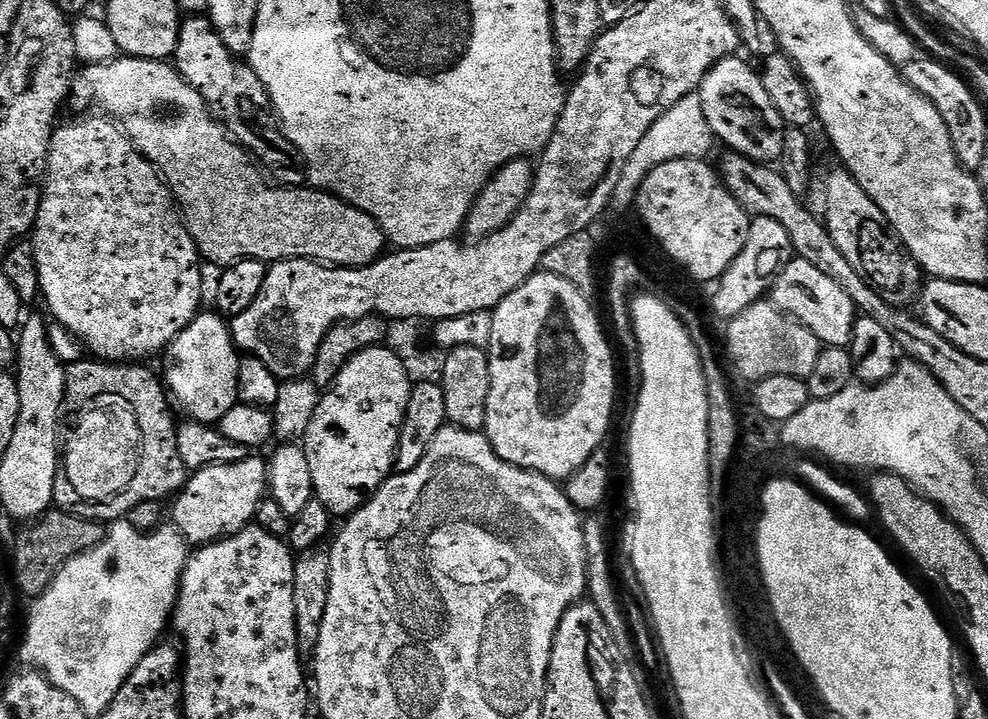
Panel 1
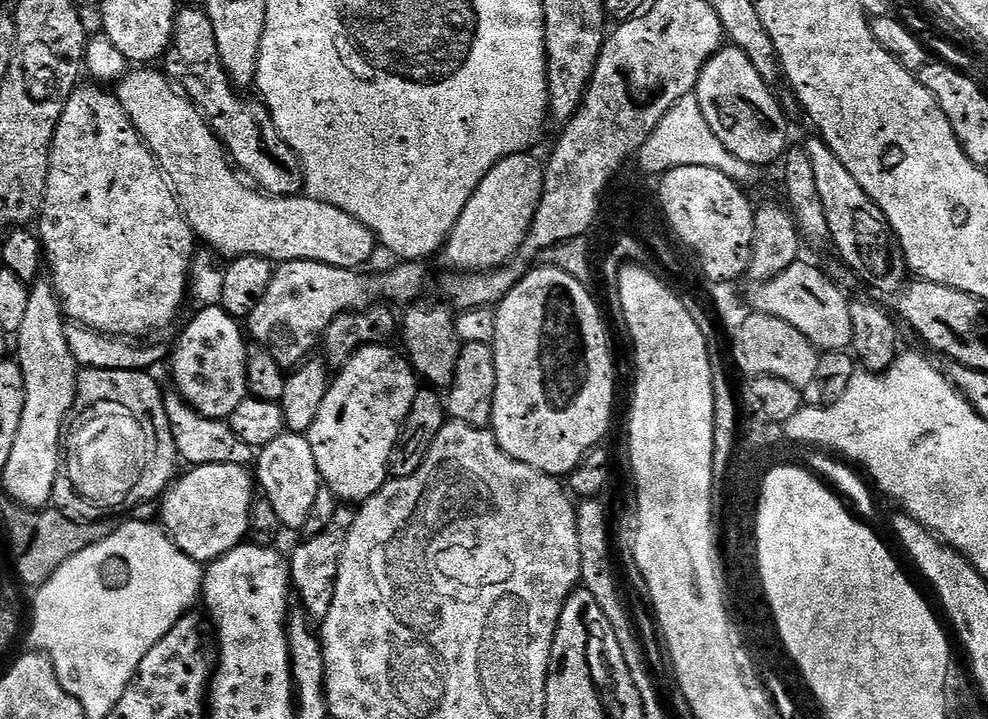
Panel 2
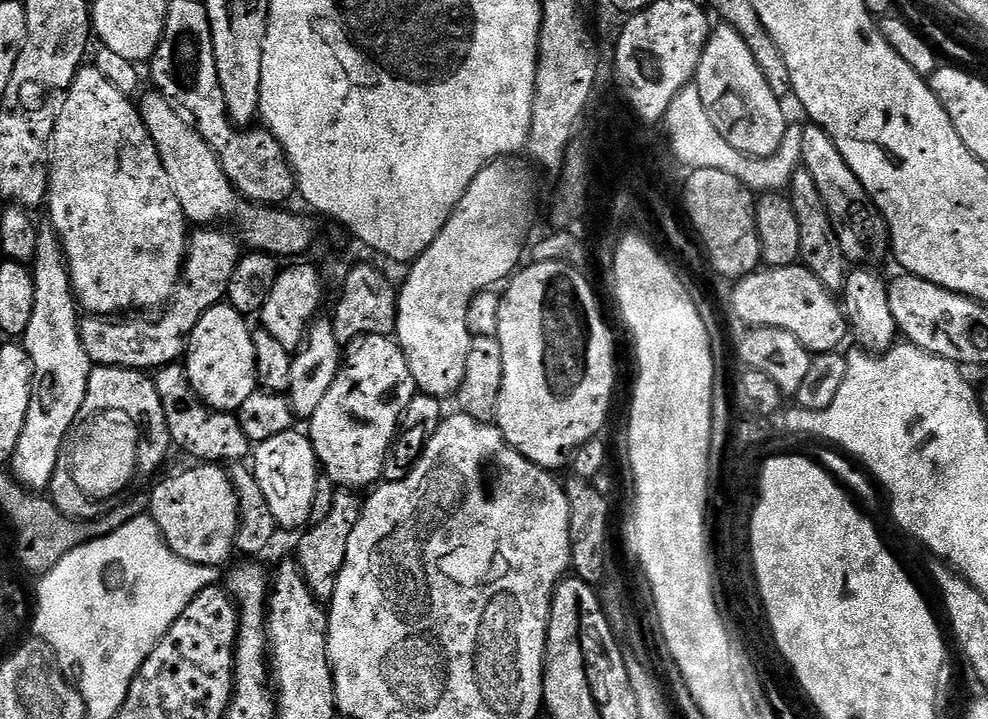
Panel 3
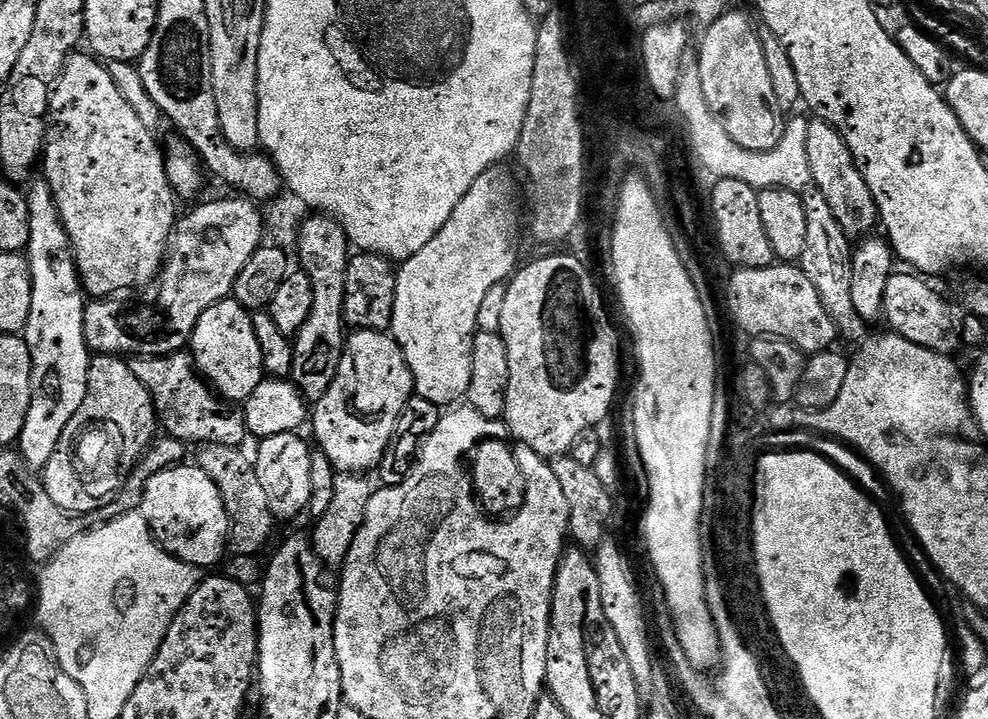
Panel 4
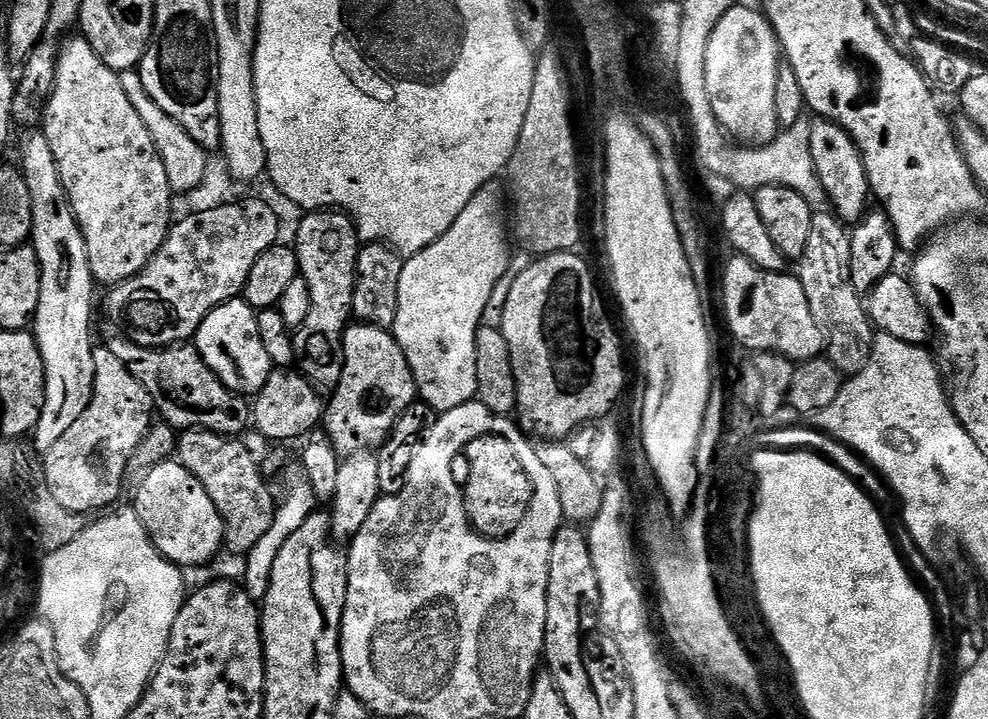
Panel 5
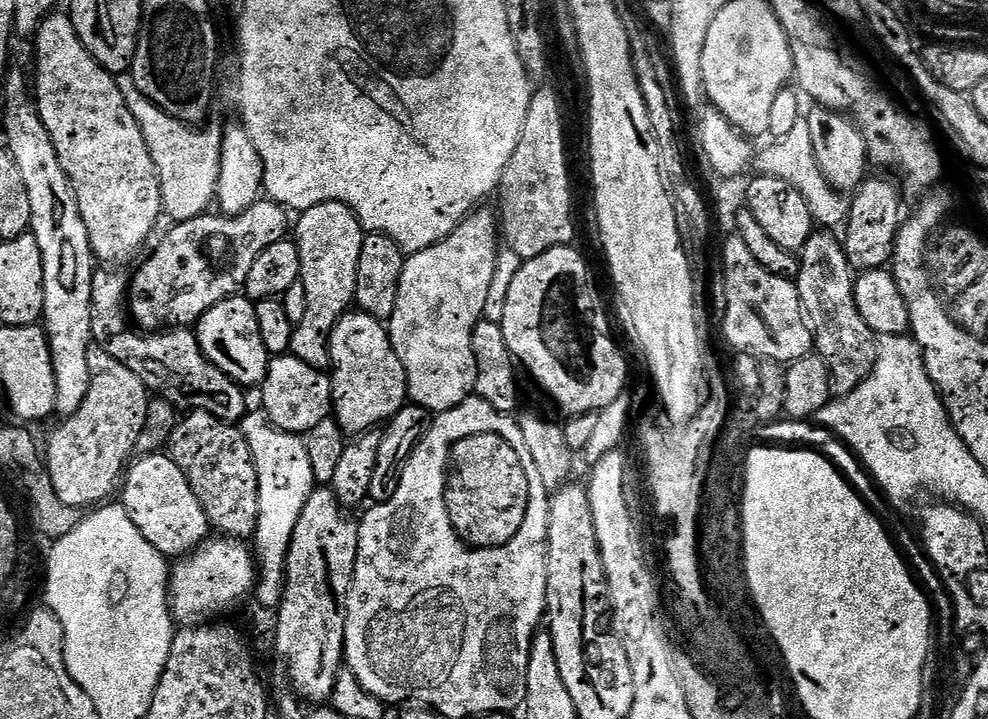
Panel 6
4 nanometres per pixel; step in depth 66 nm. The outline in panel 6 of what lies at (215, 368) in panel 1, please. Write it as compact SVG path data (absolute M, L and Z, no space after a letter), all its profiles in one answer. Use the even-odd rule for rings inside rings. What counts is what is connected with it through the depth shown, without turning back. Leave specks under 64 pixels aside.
M237 294L218 302L218 306L206 310L204 317L195 325L194 331L206 358L210 358L210 362L214 362L214 366L218 366L222 374L226 374L235 384L241 386L263 385L270 357L266 346L262 346L255 303L247 296Z

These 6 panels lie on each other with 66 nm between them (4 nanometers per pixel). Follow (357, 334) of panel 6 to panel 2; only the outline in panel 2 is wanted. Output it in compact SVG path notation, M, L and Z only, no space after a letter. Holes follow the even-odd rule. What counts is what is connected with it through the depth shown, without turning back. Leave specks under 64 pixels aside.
M383 344L359 348L349 360L344 361L337 371L341 372L337 376L335 373L334 379L329 383L326 398L322 398L322 406L318 406L318 418L314 418L314 426L310 426L306 433L323 487L330 489L337 501L347 502L352 506L359 505L369 500L390 479L390 454L398 442L400 428L406 414L410 414L410 406L418 391L418 377L411 363L401 353L400 356L392 346Z

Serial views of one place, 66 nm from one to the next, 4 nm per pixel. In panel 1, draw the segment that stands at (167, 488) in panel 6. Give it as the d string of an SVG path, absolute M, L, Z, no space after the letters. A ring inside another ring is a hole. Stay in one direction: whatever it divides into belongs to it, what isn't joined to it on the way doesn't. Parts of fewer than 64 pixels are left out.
M249 454L237 464L219 464L209 468L201 468L189 475L188 483L180 489L178 495L171 501L171 523L184 535L185 541L192 546L213 544L215 540L225 540L228 536L238 534L243 528L249 527L255 521L260 503L266 499L269 491L269 461L260 454Z

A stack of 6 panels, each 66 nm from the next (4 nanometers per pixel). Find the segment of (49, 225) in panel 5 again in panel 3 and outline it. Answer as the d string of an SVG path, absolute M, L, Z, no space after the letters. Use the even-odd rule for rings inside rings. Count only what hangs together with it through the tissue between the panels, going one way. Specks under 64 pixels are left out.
M44 226L40 228L36 258L32 261L30 267L32 277L34 278L34 312L30 314L30 326L26 326L22 343L24 349L30 354L30 362L32 363L32 397L30 398L30 410L26 410L26 426L22 426L22 438L18 438L18 446L14 450L10 461L10 471L25 488L29 490L44 490L51 485L52 475L56 472L56 463L58 462L58 454L62 450L62 442L66 438L70 426L76 422L78 410L82 410L82 402L86 398L86 386L88 385L88 379L90 378L94 365L92 361L88 359L86 350L80 341L80 320L78 319L78 315L76 316L76 312L78 313L76 293L72 290L72 279L68 276L68 263L64 261L64 252L60 249L60 239L57 238L51 227Z

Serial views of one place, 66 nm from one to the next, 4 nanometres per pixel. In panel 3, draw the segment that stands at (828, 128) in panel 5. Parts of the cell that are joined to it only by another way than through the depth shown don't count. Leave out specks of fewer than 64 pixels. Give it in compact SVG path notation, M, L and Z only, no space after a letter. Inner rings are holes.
M808 122L802 127L802 158L800 163L814 178L818 190L822 194L822 202L830 214L830 222L834 226L834 234L838 234L838 242L842 246L842 254L856 266L868 266L871 260L880 260L890 252L888 223L878 210L878 206L870 198L870 194L858 182L854 170L846 166L846 158L838 154L838 146L818 125Z

